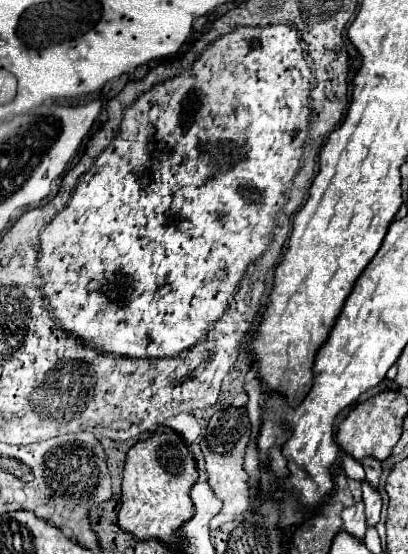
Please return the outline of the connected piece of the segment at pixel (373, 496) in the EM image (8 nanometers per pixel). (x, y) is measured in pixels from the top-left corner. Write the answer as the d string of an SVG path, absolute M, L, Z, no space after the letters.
M362 481L362 497L366 503L366 521L368 525L376 525L382 511L382 497L378 489L374 489L368 481Z

